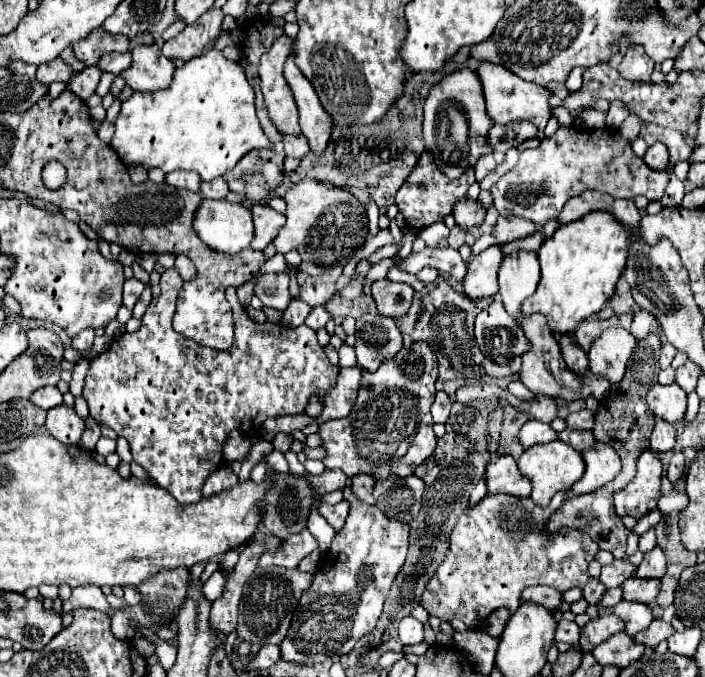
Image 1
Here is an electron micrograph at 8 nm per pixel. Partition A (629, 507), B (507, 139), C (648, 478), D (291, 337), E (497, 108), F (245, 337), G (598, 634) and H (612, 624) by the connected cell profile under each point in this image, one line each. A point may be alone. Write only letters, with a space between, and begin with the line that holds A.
A C
B
D F
E
G H

